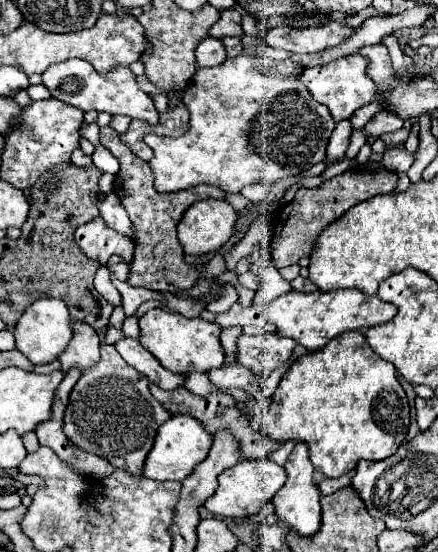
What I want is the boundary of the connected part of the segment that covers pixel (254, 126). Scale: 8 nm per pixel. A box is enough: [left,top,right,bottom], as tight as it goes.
[145,55,335,193]

